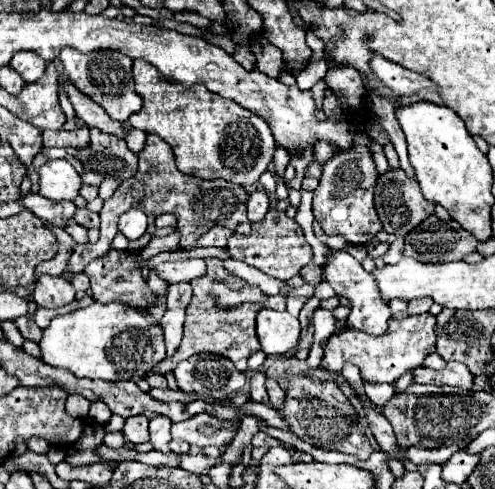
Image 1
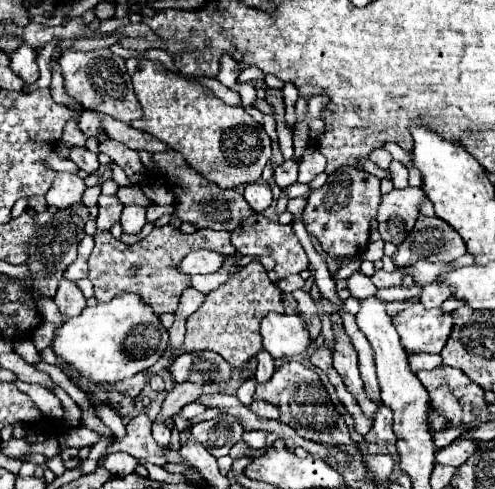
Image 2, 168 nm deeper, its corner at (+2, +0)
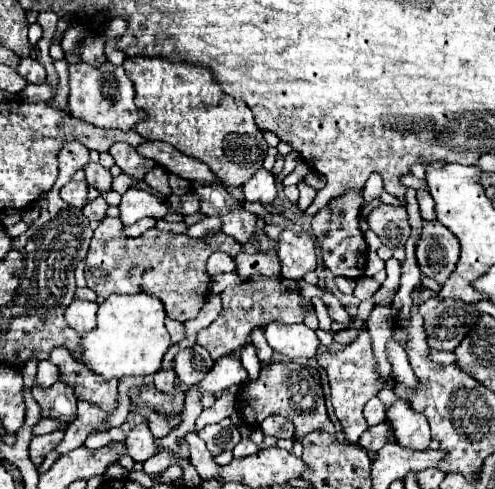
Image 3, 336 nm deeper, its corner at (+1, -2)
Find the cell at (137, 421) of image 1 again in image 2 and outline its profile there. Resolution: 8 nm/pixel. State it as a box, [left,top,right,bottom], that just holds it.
[109,414,165,466]

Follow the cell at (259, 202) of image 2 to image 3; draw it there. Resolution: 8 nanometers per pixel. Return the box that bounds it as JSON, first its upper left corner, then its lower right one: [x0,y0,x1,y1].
[242,168,276,206]

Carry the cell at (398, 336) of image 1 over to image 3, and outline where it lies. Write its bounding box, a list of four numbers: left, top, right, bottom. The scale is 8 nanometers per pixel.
[418,298,478,350]

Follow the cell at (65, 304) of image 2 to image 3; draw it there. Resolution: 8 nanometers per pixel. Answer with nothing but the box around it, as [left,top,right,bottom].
[66,300,98,334]

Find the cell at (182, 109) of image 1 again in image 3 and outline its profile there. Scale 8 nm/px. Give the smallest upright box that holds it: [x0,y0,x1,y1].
[124,56,268,186]

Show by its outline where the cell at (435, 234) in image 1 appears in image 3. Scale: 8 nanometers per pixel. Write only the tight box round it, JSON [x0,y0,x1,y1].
[416,220,460,286]

